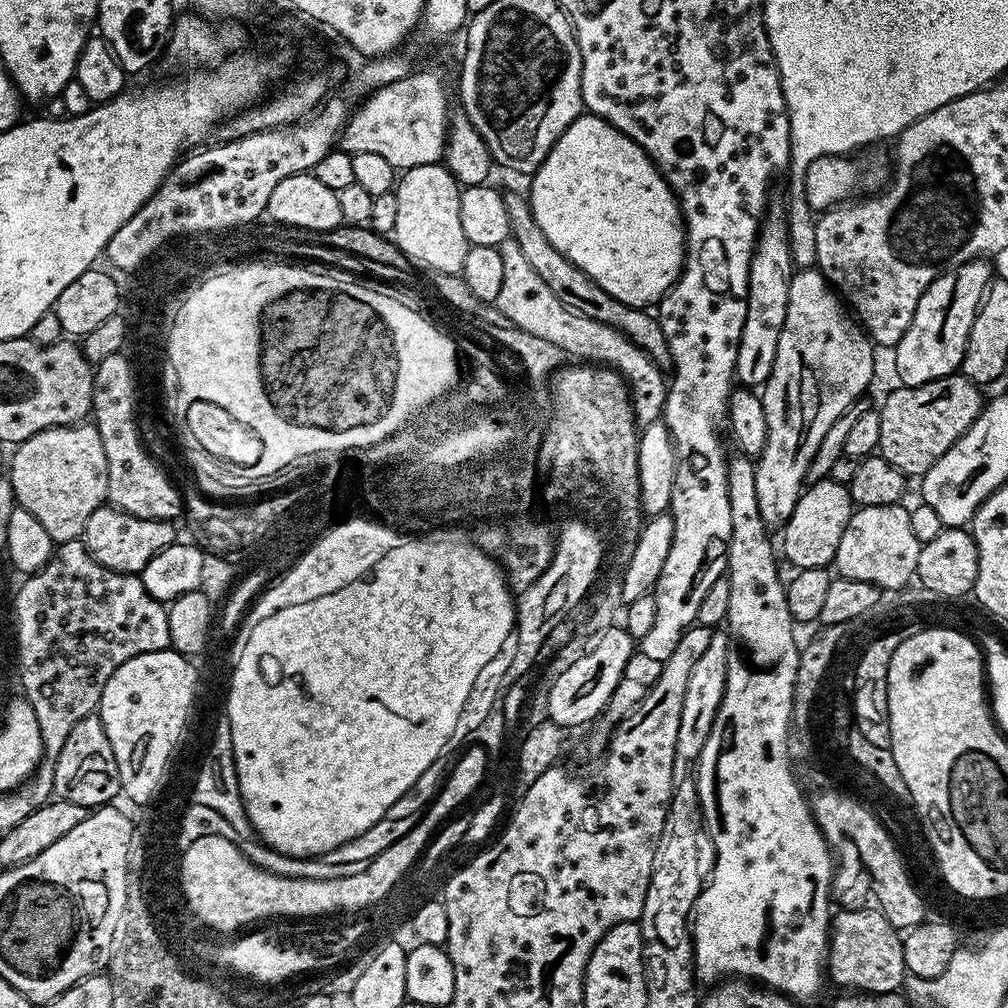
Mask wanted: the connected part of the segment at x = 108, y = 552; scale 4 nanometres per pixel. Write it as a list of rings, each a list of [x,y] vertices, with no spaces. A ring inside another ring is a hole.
[[[102,506],[86,518],[84,527],[83,542],[88,548],[88,553],[92,555],[102,566],[106,566],[115,572],[125,574],[139,574],[168,544],[174,544],[178,540],[178,535],[173,525],[167,520],[147,520],[138,518],[134,514],[126,514],[120,508]]]

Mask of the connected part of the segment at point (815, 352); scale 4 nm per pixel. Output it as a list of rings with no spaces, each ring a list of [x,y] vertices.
[[[815,267],[805,268],[793,275],[786,322],[782,326],[782,338],[778,338],[778,354],[774,358],[770,378],[762,386],[766,442],[755,461],[754,483],[758,486],[758,510],[762,512],[765,525],[783,526],[790,514],[794,514],[794,506],[806,484],[804,475],[814,454],[818,454],[818,446],[822,446],[822,438],[826,438],[826,430],[830,430],[840,415],[865,395],[864,391],[872,380],[874,345],[845,308],[845,301]]]

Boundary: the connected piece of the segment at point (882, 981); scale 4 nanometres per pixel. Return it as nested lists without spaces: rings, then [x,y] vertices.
[[[875,906],[845,908],[837,913],[831,917],[828,933],[827,979],[860,994],[897,991],[906,980],[901,933]]]

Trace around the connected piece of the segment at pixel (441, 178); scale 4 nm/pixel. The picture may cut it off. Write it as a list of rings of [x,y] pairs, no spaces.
[[[443,163],[423,164],[407,169],[399,177],[394,191],[398,198],[398,218],[394,221],[391,235],[396,245],[407,254],[413,265],[429,268],[432,274],[454,275],[463,273],[464,259],[470,247],[466,234],[462,234],[462,222],[458,211],[458,202],[462,185]]]

